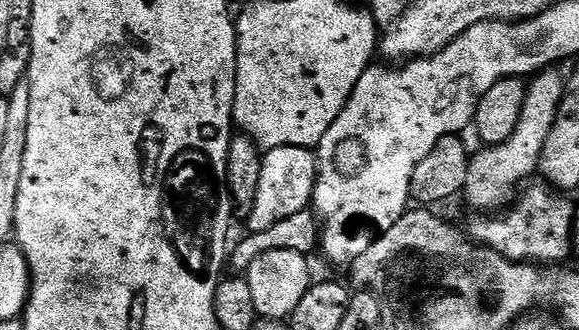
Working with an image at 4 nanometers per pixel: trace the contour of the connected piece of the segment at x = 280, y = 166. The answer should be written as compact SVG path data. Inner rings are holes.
M287 145L267 150L260 163L256 198L252 210L246 218L247 232L251 234L266 231L268 227L272 227L279 220L307 210L312 205L312 192L315 186L316 155L311 148L303 149Z

